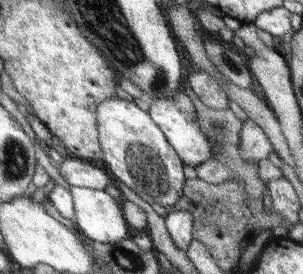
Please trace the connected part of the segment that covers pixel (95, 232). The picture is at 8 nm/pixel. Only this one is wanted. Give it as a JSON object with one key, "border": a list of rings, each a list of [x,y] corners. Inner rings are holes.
{"border":[[[68,183],[74,198],[77,224],[82,232],[96,242],[120,242],[129,238],[129,222],[123,205],[106,190],[84,188]]]}

